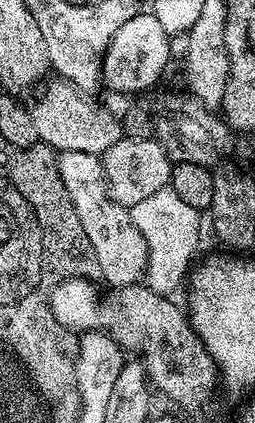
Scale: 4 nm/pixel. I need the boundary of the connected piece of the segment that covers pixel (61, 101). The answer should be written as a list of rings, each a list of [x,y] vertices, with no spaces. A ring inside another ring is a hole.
[[[51,78],[42,88],[43,93],[36,98],[35,104],[30,105],[31,117],[33,126],[37,126],[40,141],[55,149],[56,153],[80,152],[102,157],[111,146],[124,139],[122,119],[107,108],[98,108],[91,101],[94,99],[88,98],[69,81]]]

